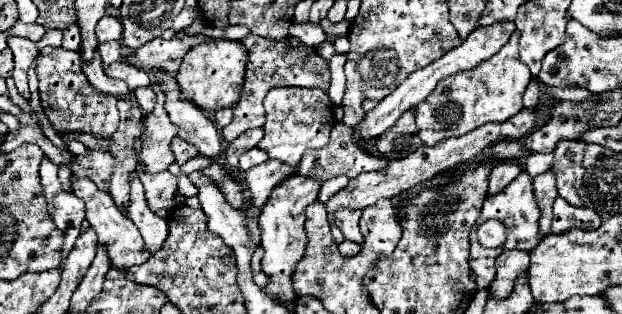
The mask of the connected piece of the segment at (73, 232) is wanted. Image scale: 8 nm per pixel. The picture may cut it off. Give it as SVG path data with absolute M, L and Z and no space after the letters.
M47 157L43 159L39 173L41 173L41 183L43 183L43 193L49 203L49 213L55 225L65 233L63 255L69 255L69 251L73 249L79 237L81 221L85 217L85 203L79 197L63 191L61 181L57 177L57 165L51 163Z

